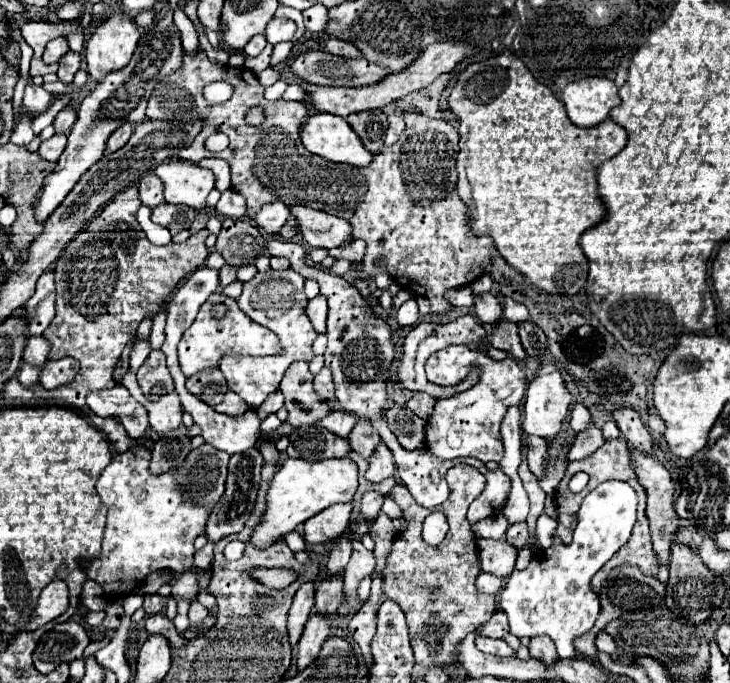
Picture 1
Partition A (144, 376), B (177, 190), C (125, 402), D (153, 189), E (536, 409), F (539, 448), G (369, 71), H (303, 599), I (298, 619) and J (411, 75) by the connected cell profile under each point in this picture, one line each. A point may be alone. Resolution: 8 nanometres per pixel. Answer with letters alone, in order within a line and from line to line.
A
B
C
D
E
F
G
H I
J

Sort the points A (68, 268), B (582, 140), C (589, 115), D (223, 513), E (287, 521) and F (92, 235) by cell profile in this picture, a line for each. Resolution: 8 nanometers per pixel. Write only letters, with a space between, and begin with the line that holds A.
A F
B
C
D
E

